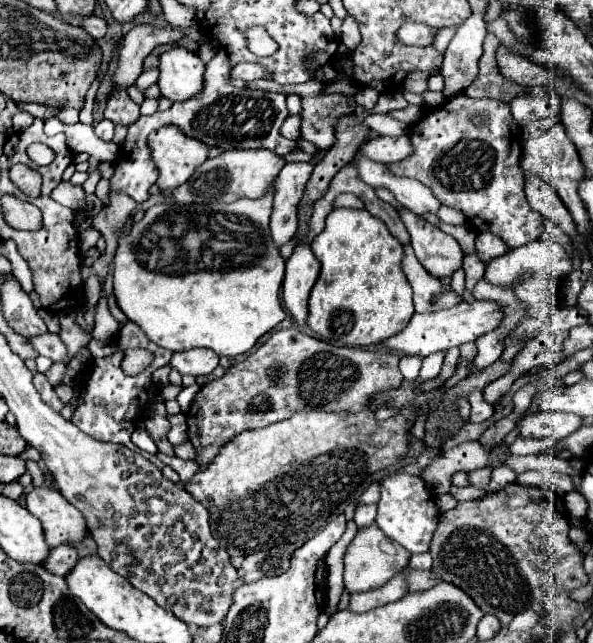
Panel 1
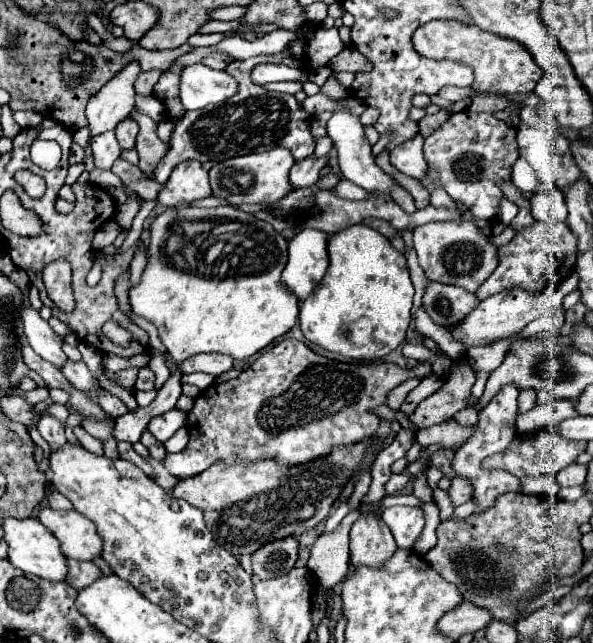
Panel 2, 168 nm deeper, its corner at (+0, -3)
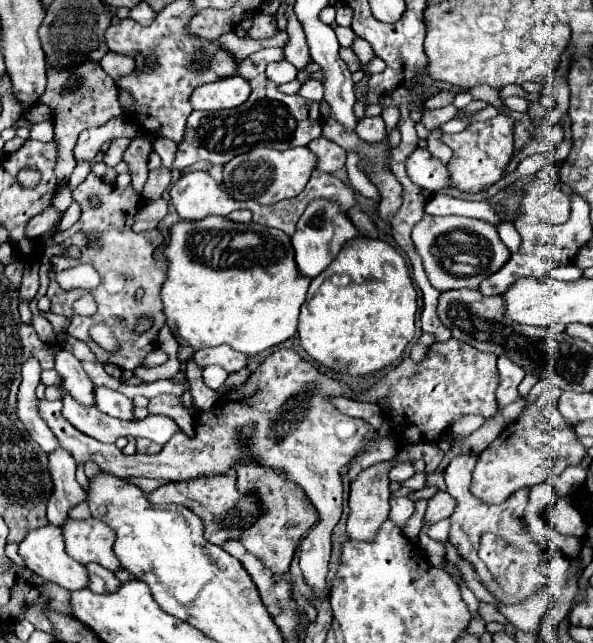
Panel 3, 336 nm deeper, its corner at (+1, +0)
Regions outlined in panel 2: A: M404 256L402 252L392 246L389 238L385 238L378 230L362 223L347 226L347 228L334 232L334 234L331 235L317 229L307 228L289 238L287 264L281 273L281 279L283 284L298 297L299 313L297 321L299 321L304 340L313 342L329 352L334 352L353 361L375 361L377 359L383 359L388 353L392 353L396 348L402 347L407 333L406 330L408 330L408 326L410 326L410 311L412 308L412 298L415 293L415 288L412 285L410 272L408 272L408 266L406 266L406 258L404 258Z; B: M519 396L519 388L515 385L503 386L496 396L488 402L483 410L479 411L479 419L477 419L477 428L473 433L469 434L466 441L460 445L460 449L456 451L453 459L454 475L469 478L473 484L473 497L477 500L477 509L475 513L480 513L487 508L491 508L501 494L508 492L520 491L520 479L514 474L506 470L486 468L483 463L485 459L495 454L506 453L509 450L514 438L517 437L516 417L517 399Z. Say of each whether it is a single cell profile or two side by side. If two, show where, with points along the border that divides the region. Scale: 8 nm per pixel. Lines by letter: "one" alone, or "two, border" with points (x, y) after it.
A: two, border (329, 235), (326, 240), (328, 264), (325, 273), (313, 291), (299, 303)
B: one

